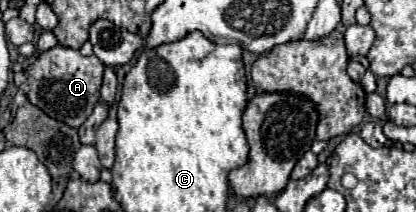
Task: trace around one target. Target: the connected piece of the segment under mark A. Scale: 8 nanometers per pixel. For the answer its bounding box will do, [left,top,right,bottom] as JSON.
[26,44,104,128]

